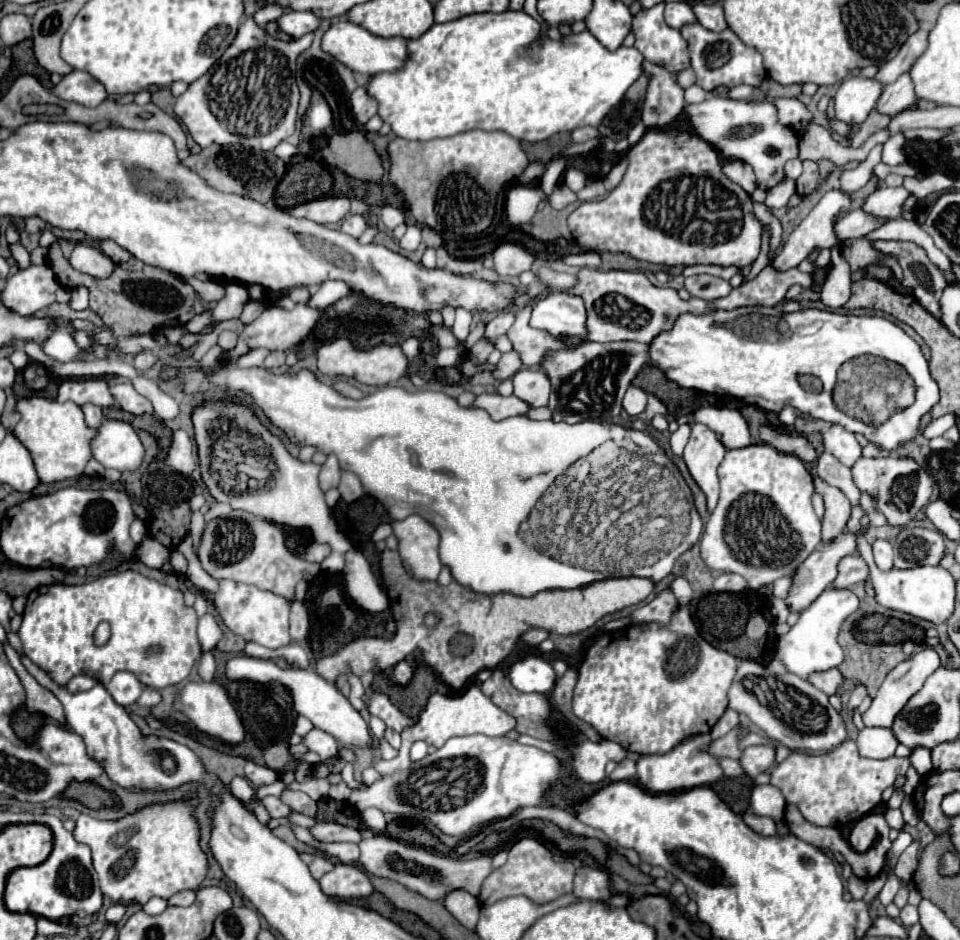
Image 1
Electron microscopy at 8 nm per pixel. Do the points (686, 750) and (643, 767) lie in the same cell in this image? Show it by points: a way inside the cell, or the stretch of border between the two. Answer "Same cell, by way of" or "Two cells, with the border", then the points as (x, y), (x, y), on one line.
Same cell, by way of (654, 762), (644, 763)

